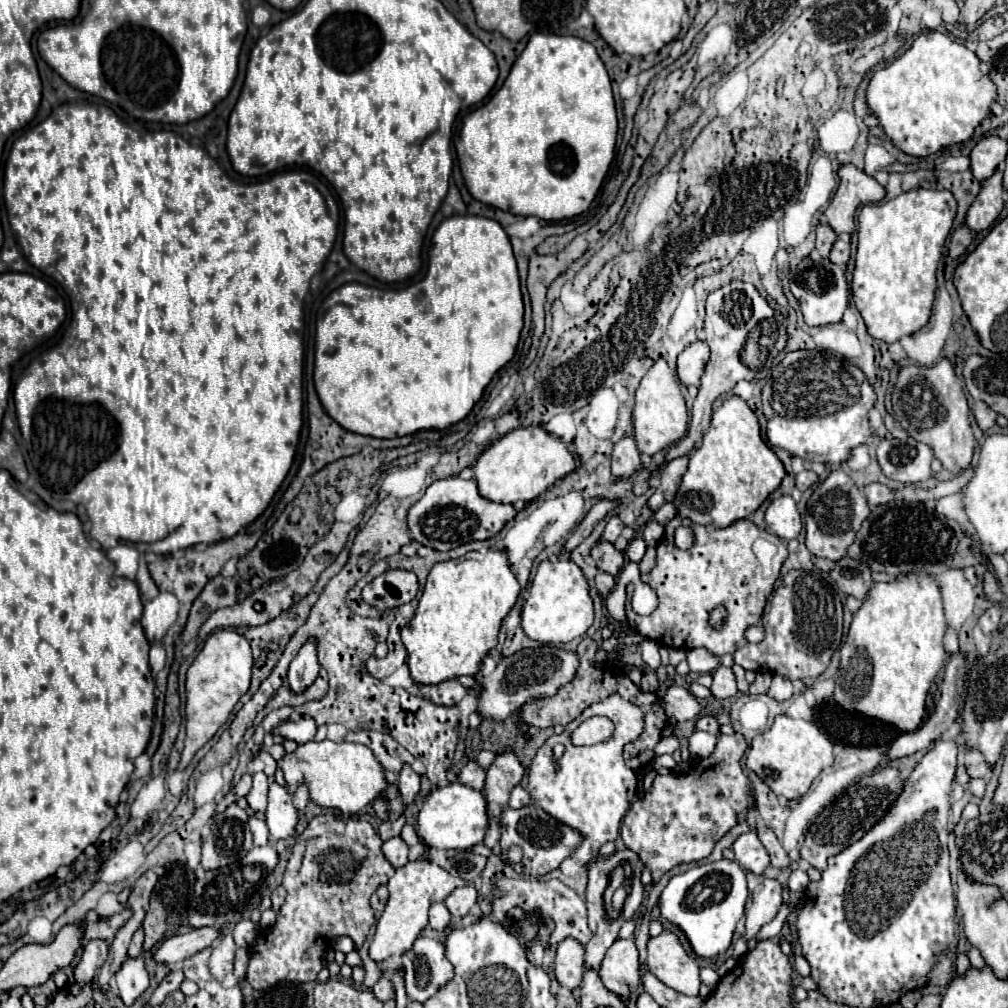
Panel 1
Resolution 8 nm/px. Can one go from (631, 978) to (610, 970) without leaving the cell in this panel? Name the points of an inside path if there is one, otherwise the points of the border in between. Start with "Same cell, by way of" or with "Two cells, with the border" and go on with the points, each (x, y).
Same cell, by way of (621, 969)

